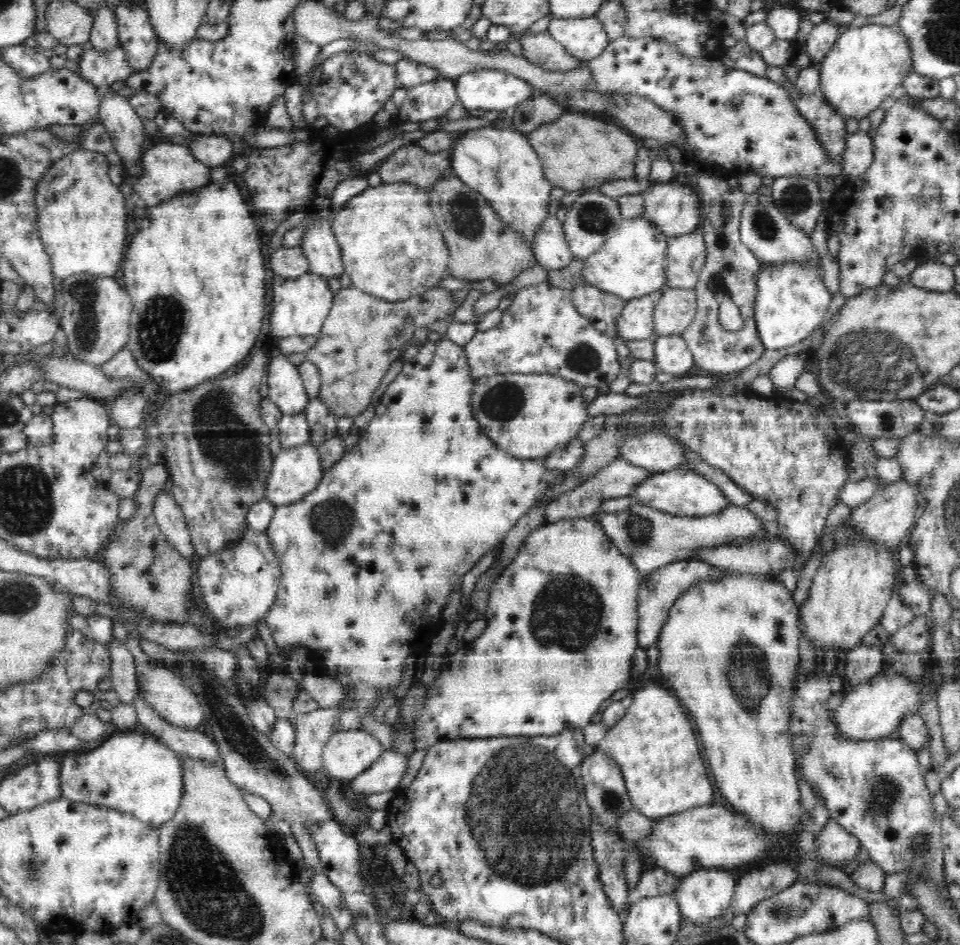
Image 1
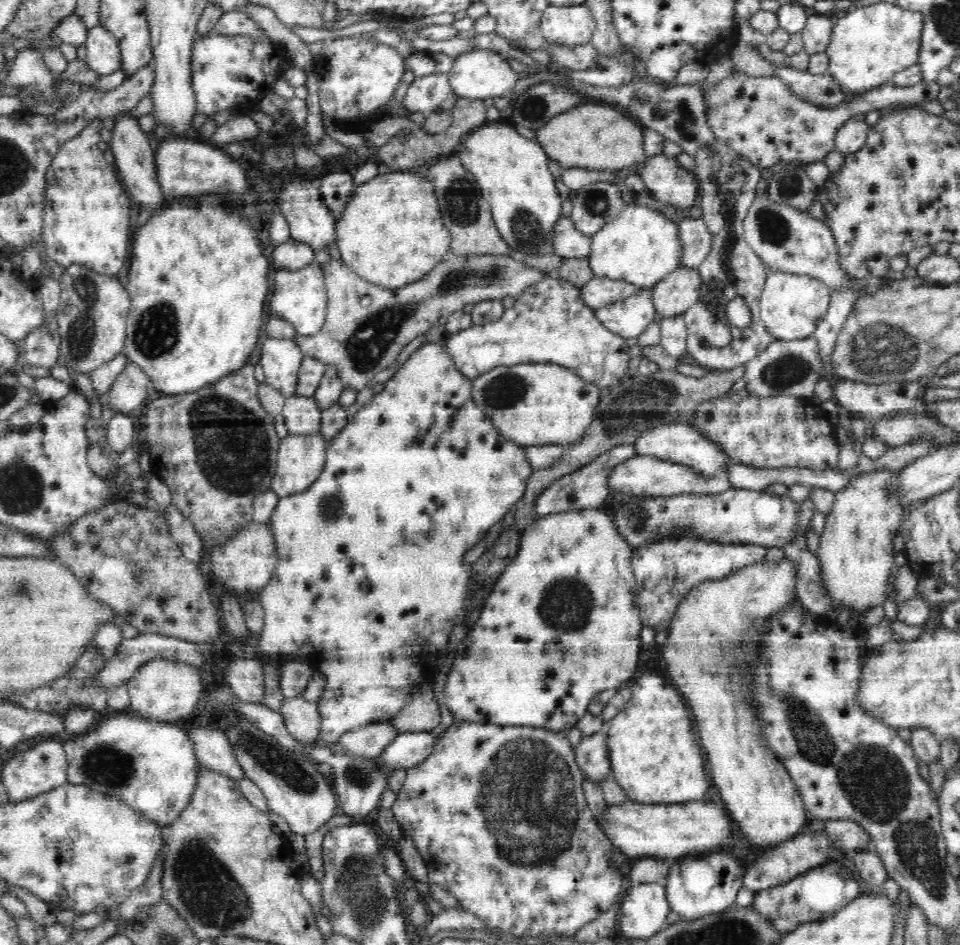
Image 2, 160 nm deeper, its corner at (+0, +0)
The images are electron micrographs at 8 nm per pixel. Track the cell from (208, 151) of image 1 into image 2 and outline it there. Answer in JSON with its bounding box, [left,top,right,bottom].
[210,114,261,148]

